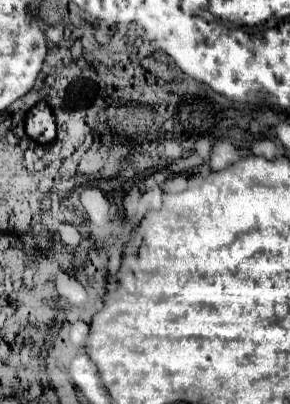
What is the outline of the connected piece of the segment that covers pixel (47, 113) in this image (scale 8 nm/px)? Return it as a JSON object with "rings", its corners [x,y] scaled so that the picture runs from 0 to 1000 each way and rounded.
{"rings":[[[145,250],[90,290],[90,329],[131,354],[131,359],[166,359],[193,344],[193,304],[172,265]]]}

